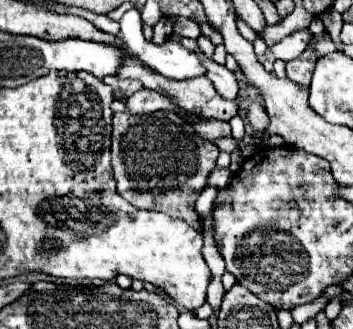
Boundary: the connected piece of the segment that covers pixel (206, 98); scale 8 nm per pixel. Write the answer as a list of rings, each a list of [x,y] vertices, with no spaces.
[[[126,54],[126,58],[122,60],[120,68],[116,70],[116,76],[118,76],[118,78],[140,80],[144,88],[168,96],[178,108],[182,108],[182,110],[186,110],[186,112],[192,112],[192,114],[198,114],[198,116],[202,116],[202,118],[212,118],[212,120],[224,120],[224,122],[228,122],[228,120],[232,120],[232,118],[238,114],[238,104],[236,104],[234,100],[222,98],[206,76],[190,78],[190,80],[170,80],[170,78],[164,78],[162,74],[154,72],[154,70],[148,68],[146,64],[142,64],[140,60],[130,58],[128,54]]]

